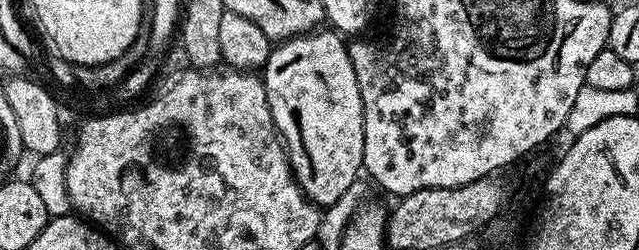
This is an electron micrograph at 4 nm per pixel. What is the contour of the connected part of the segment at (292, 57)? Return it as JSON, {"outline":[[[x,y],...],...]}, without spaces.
{"outline":[[[329,27],[274,44],[263,66],[263,80],[271,119],[281,135],[285,152],[289,154],[293,180],[314,205],[328,207],[343,195],[343,191],[347,191],[347,187],[351,187],[353,181],[358,180],[363,169],[363,103],[355,79],[355,67],[351,67],[348,44],[342,34]]]}

